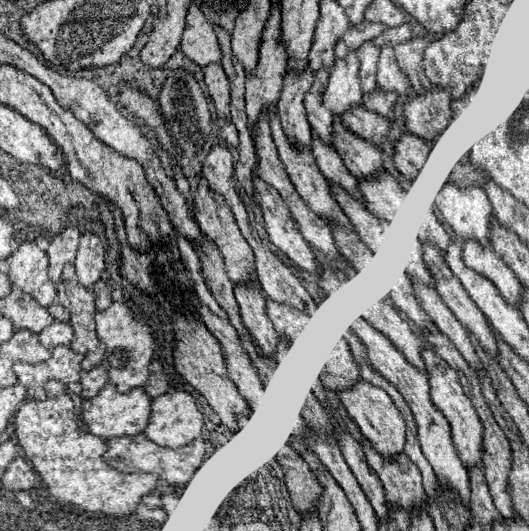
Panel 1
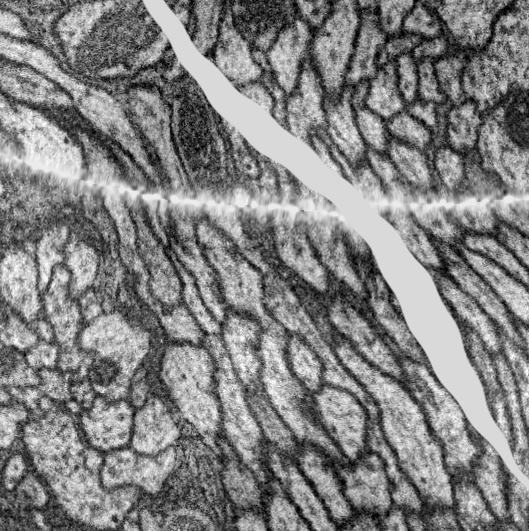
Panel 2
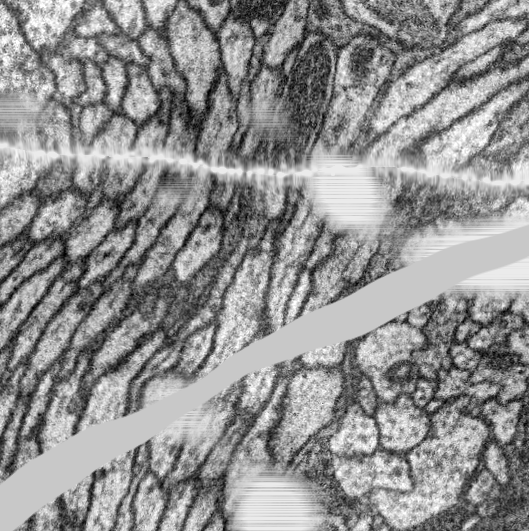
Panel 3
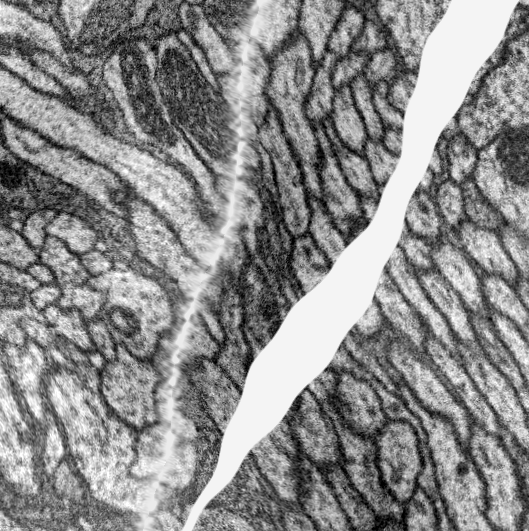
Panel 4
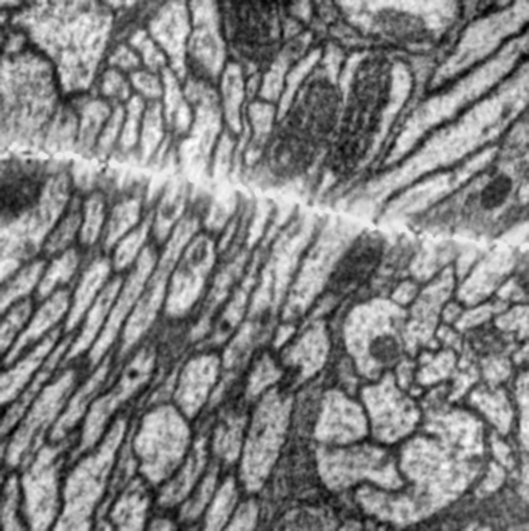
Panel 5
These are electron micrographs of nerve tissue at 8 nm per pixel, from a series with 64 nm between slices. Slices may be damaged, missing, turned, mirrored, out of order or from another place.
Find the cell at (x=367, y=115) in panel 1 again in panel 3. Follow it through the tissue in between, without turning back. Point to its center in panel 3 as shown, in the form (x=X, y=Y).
(x=116, y=139)

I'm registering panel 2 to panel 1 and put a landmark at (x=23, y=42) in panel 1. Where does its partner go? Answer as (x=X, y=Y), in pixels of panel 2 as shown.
(x=46, y=52)

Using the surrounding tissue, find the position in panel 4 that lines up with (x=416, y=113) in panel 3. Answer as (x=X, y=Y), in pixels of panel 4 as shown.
(x=79, y=121)

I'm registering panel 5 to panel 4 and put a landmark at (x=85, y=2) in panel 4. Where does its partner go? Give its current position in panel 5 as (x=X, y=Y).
(x=432, y=6)

